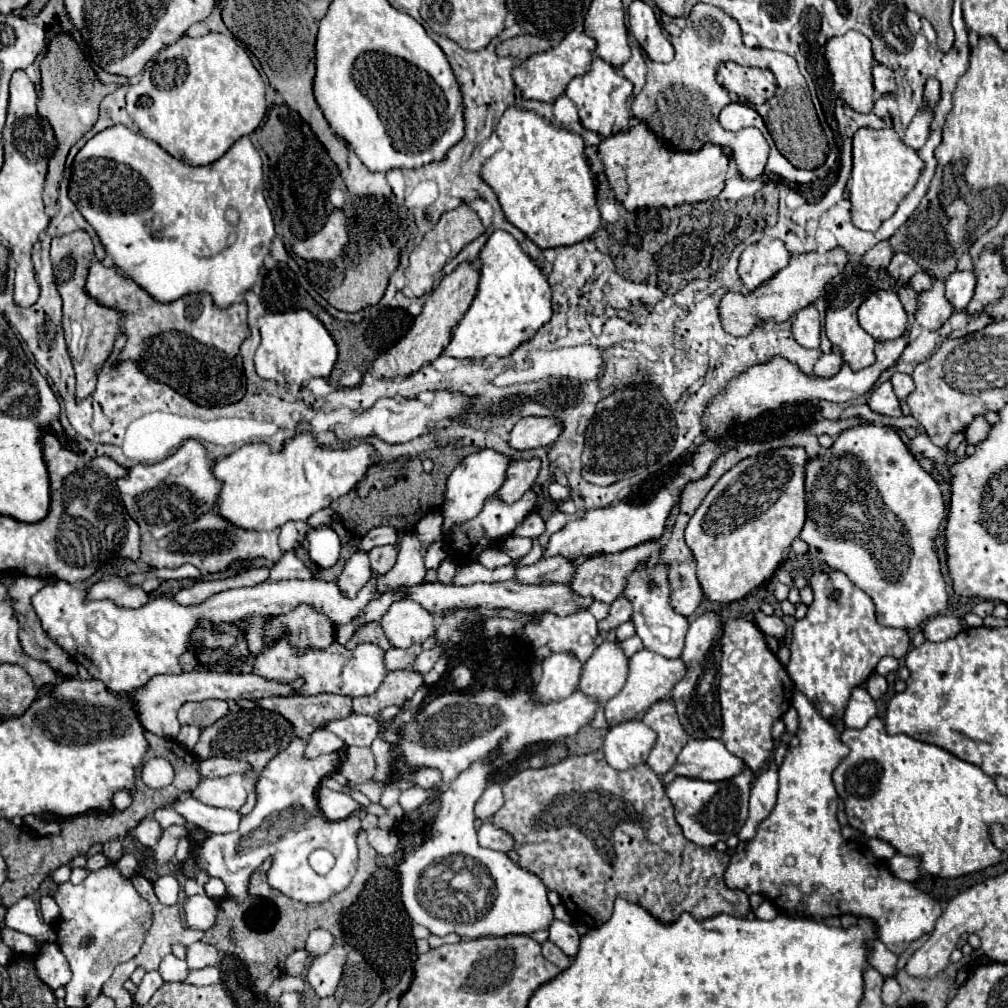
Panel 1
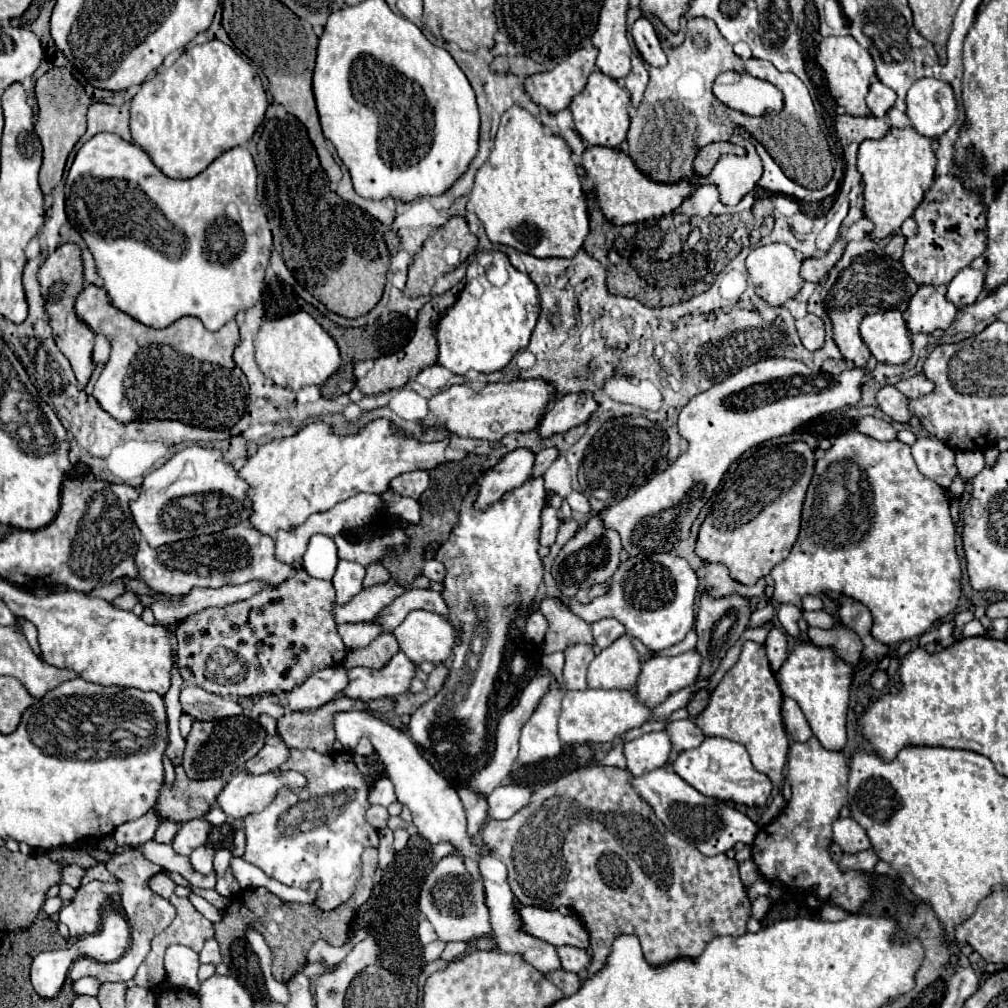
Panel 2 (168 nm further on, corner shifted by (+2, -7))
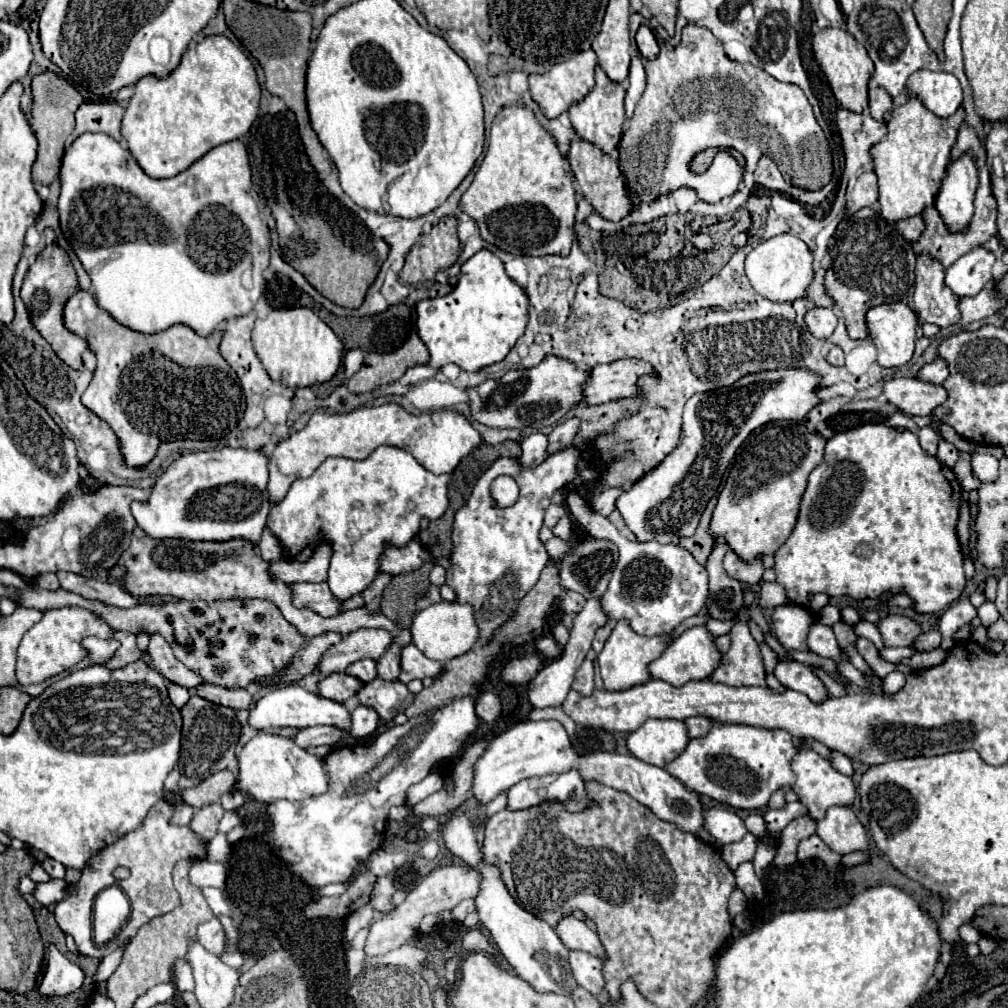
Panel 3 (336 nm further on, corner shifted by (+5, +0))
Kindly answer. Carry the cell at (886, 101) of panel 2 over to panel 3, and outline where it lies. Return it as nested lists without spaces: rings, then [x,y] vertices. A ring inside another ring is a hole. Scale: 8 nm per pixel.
[[[880,86],[870,88],[868,96],[870,96],[870,114],[872,114],[872,118],[884,120],[888,116],[888,112],[892,110],[892,96]]]

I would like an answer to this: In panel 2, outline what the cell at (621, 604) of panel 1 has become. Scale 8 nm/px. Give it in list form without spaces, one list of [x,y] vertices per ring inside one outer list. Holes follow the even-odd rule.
[[[601,619],[599,623],[593,623],[591,627],[593,627],[593,639],[601,649],[609,647],[615,639],[625,635],[625,627],[617,619]]]

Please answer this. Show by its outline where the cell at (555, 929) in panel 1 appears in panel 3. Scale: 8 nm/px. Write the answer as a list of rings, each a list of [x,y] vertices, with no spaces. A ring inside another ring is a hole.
[[[570,952],[570,968],[576,982],[586,988],[590,994],[598,994],[604,988],[602,978],[602,962],[596,956],[588,956],[588,952]]]

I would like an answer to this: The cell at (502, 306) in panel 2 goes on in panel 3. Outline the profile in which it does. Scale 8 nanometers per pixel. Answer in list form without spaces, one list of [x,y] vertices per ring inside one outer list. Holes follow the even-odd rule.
[[[490,250],[476,252],[462,266],[462,276],[446,298],[416,304],[418,334],[430,350],[430,366],[456,364],[466,372],[502,362],[528,324],[528,296],[504,270],[502,260]]]

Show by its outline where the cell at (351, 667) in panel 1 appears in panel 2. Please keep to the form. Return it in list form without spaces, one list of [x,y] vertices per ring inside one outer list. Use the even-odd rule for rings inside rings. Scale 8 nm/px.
[[[399,653],[383,671],[371,671],[367,667],[353,667],[349,669],[349,685],[343,695],[357,699],[357,701],[369,701],[369,699],[381,699],[387,695],[403,695],[409,691],[409,685],[415,677],[417,665],[405,655]]]

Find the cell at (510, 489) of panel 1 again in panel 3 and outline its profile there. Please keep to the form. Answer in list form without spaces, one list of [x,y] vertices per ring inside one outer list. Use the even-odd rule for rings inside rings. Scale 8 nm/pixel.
[[[570,418],[564,424],[558,424],[550,434],[548,434],[548,454],[560,452],[568,446],[574,444],[574,438],[578,434],[578,418]]]

